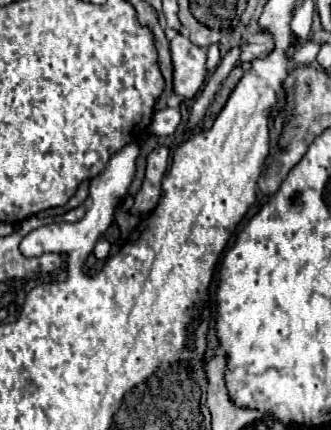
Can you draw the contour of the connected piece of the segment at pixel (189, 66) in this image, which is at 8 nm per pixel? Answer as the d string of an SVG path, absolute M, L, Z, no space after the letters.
M178 34L170 40L172 48L172 78L174 94L182 98L194 98L206 80L206 50L192 44L186 36Z

